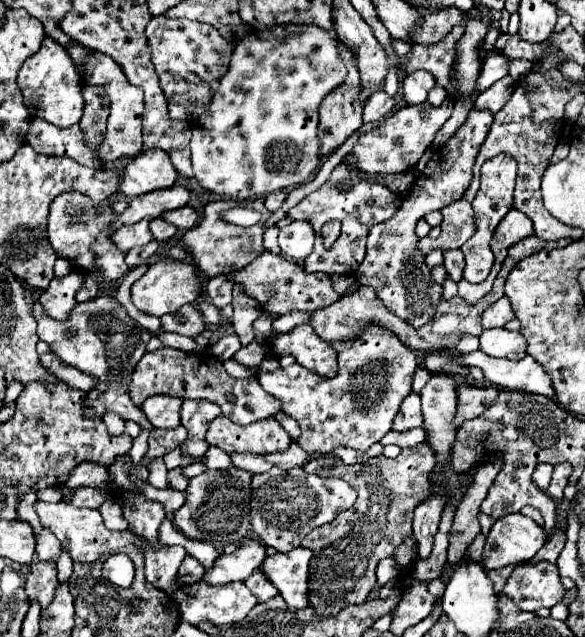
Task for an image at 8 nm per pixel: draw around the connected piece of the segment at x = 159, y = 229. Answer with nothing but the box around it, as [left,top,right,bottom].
[151,217,177,241]

